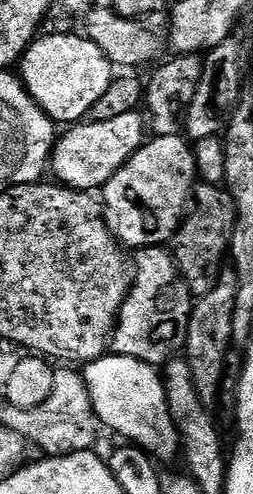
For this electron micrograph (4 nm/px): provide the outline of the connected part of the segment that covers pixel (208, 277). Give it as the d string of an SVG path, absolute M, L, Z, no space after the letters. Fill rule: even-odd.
M207 183L197 184L193 188L190 204L184 214L184 219L180 222L179 229L176 230L176 236L170 242L172 257L176 261L176 266L180 269L180 274L192 288L193 298L199 299L210 295L210 291L218 283L220 274L225 272L226 258L228 257L230 239L234 235L235 222L236 208L227 188L221 187L220 185L209 185Z

